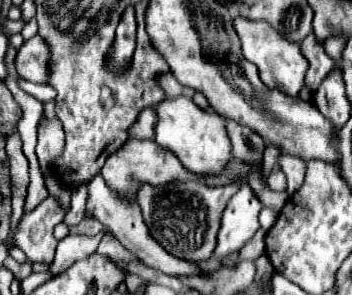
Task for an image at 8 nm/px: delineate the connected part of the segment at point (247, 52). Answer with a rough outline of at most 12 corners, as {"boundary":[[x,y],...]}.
{"boundary":[[236,17],[244,57],[298,97],[308,61],[268,23]]}

